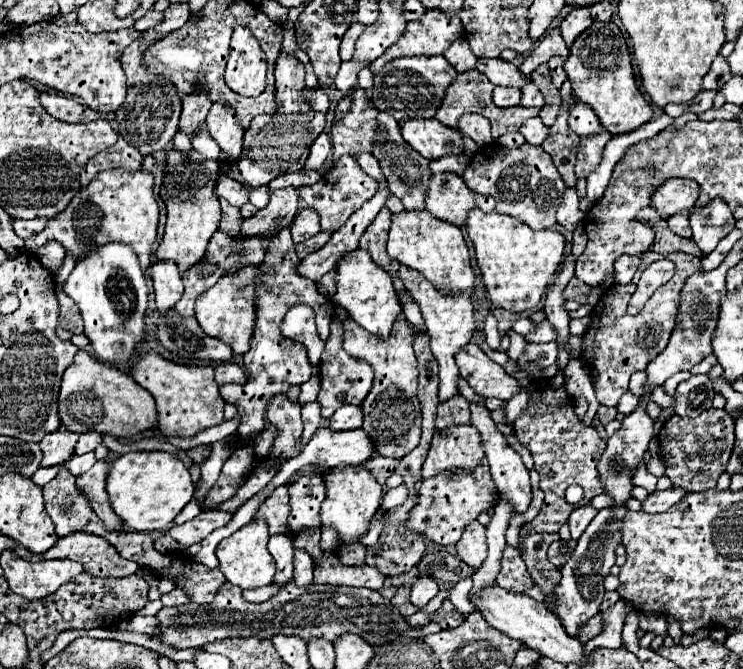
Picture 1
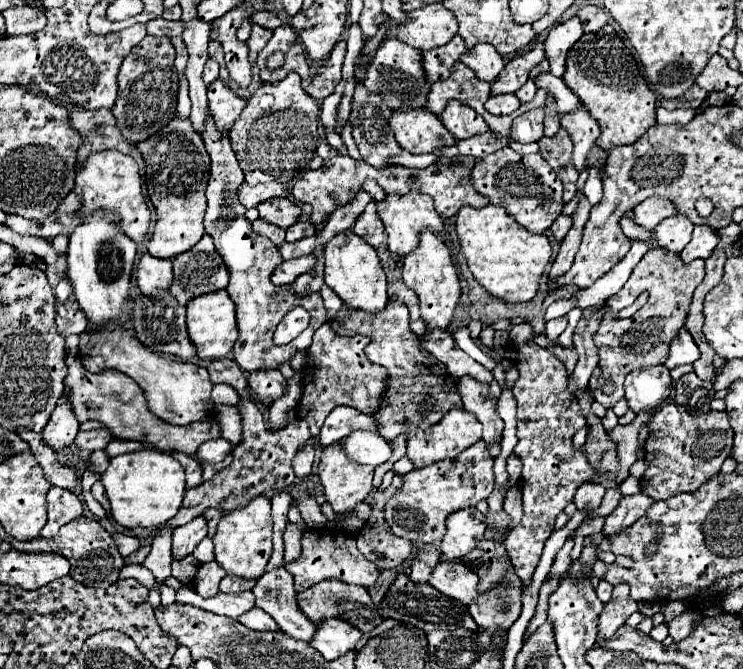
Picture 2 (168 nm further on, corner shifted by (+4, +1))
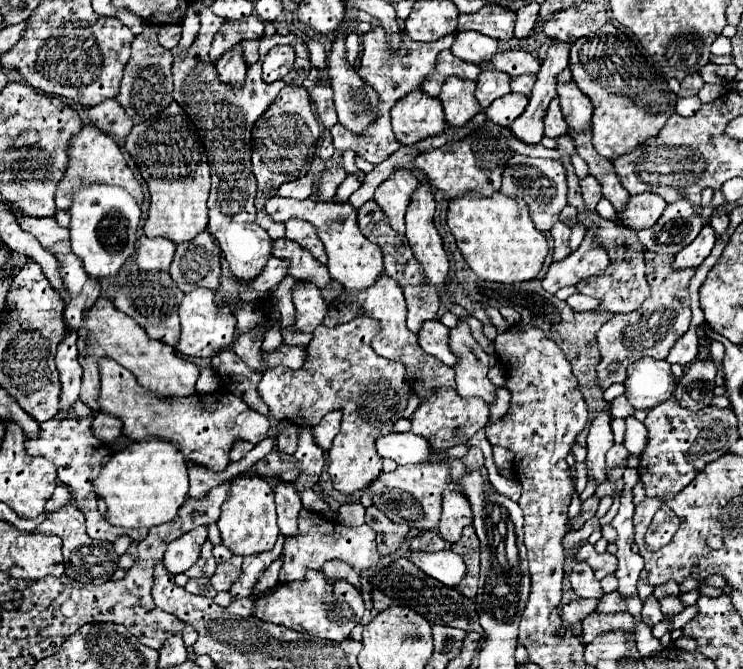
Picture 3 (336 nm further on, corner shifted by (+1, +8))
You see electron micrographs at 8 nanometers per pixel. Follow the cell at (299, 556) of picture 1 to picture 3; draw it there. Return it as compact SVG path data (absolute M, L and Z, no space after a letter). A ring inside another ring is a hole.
M275 483L275 505L277 505L277 525L281 535L293 537L297 533L299 513L303 509L299 495L291 483Z

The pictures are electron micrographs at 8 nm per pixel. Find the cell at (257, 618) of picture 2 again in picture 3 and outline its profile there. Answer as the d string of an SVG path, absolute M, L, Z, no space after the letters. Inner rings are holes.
M247 597L247 599L237 599L233 601L225 611L227 613L235 613L235 615L241 615L241 617L249 617L253 615L253 605L255 605L255 597Z

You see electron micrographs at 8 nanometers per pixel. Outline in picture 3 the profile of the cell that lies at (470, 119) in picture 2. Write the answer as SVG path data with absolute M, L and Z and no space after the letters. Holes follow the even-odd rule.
M449 77L439 95L447 125L463 127L467 125L477 113L481 113L481 105L475 99L475 81L463 81L457 77Z

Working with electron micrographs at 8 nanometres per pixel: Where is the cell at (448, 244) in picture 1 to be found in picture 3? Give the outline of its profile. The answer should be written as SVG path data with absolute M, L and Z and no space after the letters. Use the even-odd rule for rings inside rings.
M401 167L375 191L377 205L383 209L393 231L397 231L399 235L405 235L405 211L417 187L419 187L417 175L411 169Z

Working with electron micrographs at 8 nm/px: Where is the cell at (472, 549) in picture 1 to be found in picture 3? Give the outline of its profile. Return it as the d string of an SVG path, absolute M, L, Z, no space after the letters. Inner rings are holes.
M443 493L443 513L439 523L439 535L447 543L457 543L461 539L463 527L473 523L473 509L465 495Z

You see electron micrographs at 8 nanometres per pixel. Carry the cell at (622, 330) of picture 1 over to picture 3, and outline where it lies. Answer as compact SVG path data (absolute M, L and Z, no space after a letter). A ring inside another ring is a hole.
M645 251L645 265L647 265L645 277L651 285L649 299L639 307L639 311L627 315L615 315L597 331L597 345L601 353L601 361L597 365L597 379L601 389L611 387L613 383L623 383L627 365L631 365L641 357L665 359L675 341L689 329L691 323L689 281L697 269L695 267L675 269L673 255L659 255L651 251ZM611 361L619 361L619 369L609 373L607 365Z

